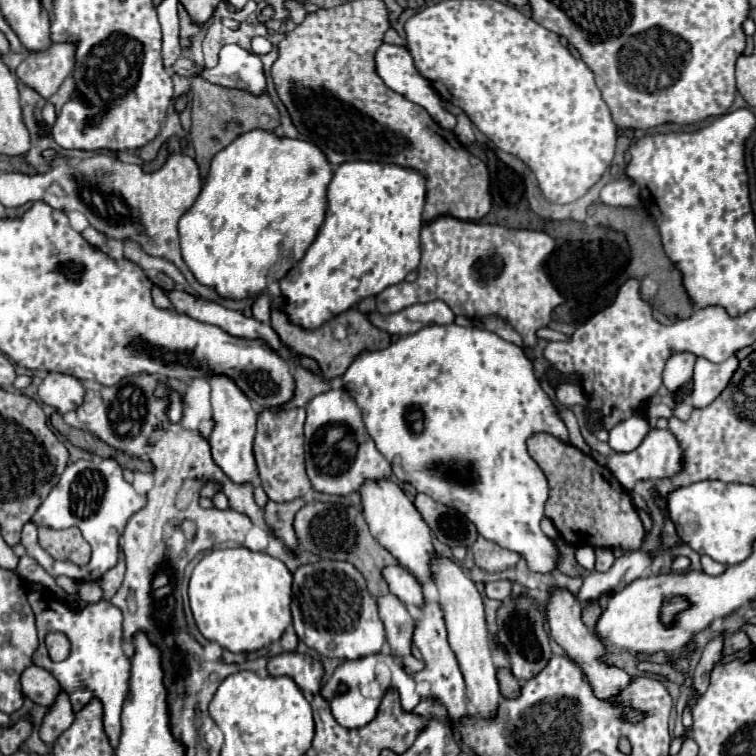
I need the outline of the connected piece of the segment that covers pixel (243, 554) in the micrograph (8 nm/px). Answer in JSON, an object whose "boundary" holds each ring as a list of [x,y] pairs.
{"boundary":[[[247,547],[213,549],[193,569],[189,579],[191,611],[201,635],[233,653],[257,651],[279,641],[291,625],[293,577],[285,563]]]}

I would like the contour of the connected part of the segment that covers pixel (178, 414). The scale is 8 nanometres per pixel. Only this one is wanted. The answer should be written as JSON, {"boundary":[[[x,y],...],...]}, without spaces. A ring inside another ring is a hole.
{"boundary":[[[175,391],[171,395],[171,407],[169,407],[167,415],[169,415],[169,421],[175,421],[175,423],[181,421],[181,417],[183,417],[183,403],[181,403],[181,393],[179,391]]]}

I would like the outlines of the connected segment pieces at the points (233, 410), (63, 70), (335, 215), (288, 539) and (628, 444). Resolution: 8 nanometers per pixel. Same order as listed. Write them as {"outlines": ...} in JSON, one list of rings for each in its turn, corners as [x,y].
{"outlines":[[[[207,377],[207,381],[211,385],[211,405],[213,405],[213,419],[215,419],[215,429],[209,437],[213,459],[231,481],[235,483],[253,481],[257,477],[257,467],[253,459],[253,437],[255,437],[257,411],[231,379]]],[[[75,41],[55,43],[41,53],[31,53],[15,73],[25,85],[41,93],[41,97],[49,99],[63,83],[63,79],[73,71],[75,51]]],[[[347,161],[335,167],[333,179],[327,187],[325,223],[301,263],[281,281],[281,295],[287,301],[291,321],[305,329],[317,329],[323,321],[335,317],[335,313],[343,313],[343,309],[355,307],[361,299],[377,295],[389,285],[401,283],[409,271],[417,269],[421,257],[419,231],[425,193],[425,175],[409,167],[371,161]]],[[[293,499],[293,501],[285,501],[285,503],[267,501],[267,505],[263,507],[267,527],[291,553],[295,553],[297,545],[299,545],[295,529],[293,529],[293,519],[295,519],[295,513],[303,505],[305,505],[305,499]]],[[[637,411],[633,413],[629,419],[625,421],[619,421],[611,431],[609,431],[609,447],[613,451],[619,451],[619,453],[627,453],[631,449],[637,449],[643,441],[643,437],[649,433],[649,423],[647,423],[647,417]]]]}

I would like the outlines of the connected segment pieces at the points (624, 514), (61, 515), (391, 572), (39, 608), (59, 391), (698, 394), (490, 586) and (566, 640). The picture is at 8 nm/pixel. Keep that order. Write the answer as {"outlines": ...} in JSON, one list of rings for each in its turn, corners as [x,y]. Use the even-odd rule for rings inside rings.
{"outlines":[[[[537,433],[527,445],[531,457],[549,479],[551,497],[545,515],[553,521],[563,541],[575,547],[619,547],[623,551],[641,547],[645,529],[631,495],[611,477],[611,471],[605,465],[599,465],[593,457],[549,433]]],[[[91,459],[75,461],[67,465],[59,483],[51,489],[47,499],[41,503],[33,519],[23,527],[21,545],[27,549],[27,555],[33,557],[51,577],[71,577],[73,581],[97,581],[105,571],[109,571],[119,559],[119,537],[129,521],[129,517],[145,505],[145,495],[135,493],[135,489],[123,479],[123,469],[115,459]],[[37,525],[51,529],[77,527],[85,541],[91,545],[91,561],[83,567],[73,563],[61,563],[51,559],[51,555],[37,541]]],[[[387,567],[383,571],[383,577],[389,583],[391,593],[395,593],[403,603],[415,605],[415,607],[425,605],[421,583],[409,571],[405,571],[403,567]]],[[[39,583],[29,585],[29,599],[35,609],[37,631],[39,631],[39,647],[33,653],[33,663],[47,669],[59,681],[61,689],[65,689],[71,697],[73,711],[83,709],[83,705],[87,705],[87,701],[91,697],[99,697],[103,701],[105,731],[109,735],[111,745],[115,747],[119,743],[119,735],[121,735],[119,719],[121,719],[123,701],[127,697],[129,671],[131,671],[131,661],[123,653],[123,645],[121,645],[123,615],[109,601],[91,603],[85,609],[77,609],[77,611],[67,607],[67,603],[59,603],[59,609],[55,611],[55,609],[51,609],[51,605],[53,605],[51,595],[43,595],[43,593],[47,593],[47,591],[43,591],[43,587]],[[49,631],[61,631],[71,641],[71,655],[61,663],[55,663],[49,659],[49,653],[45,647],[45,635]]],[[[49,373],[39,385],[39,399],[59,413],[77,409],[83,403],[83,393],[81,381],[63,373]]],[[[735,355],[723,363],[711,363],[699,357],[693,373],[693,391],[691,391],[693,407],[707,407],[709,403],[713,403],[713,399],[719,397],[719,393],[731,381],[737,367],[739,359]]],[[[499,579],[499,581],[495,581],[495,583],[487,583],[485,585],[485,593],[487,593],[487,597],[491,597],[491,599],[499,599],[499,601],[505,601],[505,599],[509,599],[511,595],[513,595],[513,581],[511,579]]],[[[553,589],[549,593],[549,601],[547,601],[547,621],[549,621],[549,627],[551,627],[551,637],[567,651],[567,655],[583,669],[587,681],[591,683],[591,687],[595,689],[595,695],[597,697],[611,697],[615,693],[619,693],[619,689],[625,689],[627,687],[627,681],[631,681],[631,677],[617,669],[617,667],[609,667],[601,661],[601,657],[605,655],[603,653],[603,645],[599,645],[599,641],[595,641],[595,637],[591,637],[591,631],[583,625],[581,621],[581,609],[583,605],[579,603],[577,595],[573,595],[571,591],[567,589]]]]}

